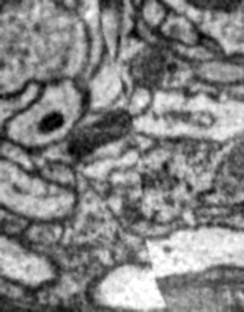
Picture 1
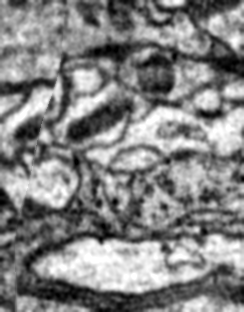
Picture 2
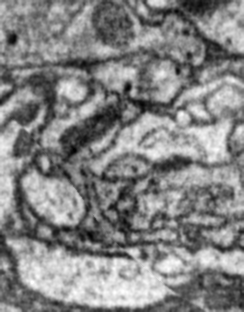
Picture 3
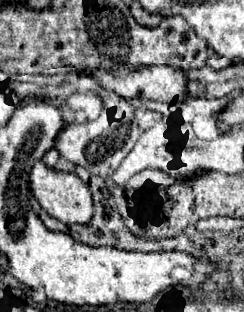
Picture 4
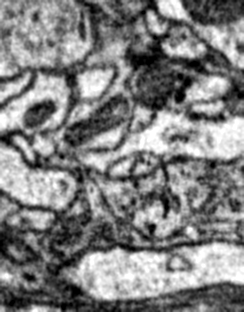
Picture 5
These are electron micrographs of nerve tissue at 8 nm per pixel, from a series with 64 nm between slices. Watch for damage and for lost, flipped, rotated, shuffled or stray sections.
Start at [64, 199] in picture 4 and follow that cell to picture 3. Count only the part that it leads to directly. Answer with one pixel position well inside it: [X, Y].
[61, 202]

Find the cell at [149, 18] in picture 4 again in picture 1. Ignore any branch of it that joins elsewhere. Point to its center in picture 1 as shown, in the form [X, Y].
[152, 12]

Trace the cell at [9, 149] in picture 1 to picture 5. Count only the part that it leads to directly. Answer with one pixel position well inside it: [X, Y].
[23, 145]

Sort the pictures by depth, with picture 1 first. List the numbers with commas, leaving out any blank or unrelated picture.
1, 5, 2, 3, 4

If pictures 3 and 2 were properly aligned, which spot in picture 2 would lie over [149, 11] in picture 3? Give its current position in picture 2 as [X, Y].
[158, 7]

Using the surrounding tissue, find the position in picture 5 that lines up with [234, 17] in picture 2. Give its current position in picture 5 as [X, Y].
[233, 27]

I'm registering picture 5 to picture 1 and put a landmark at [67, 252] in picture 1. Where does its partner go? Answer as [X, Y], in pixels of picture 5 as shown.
[62, 237]

